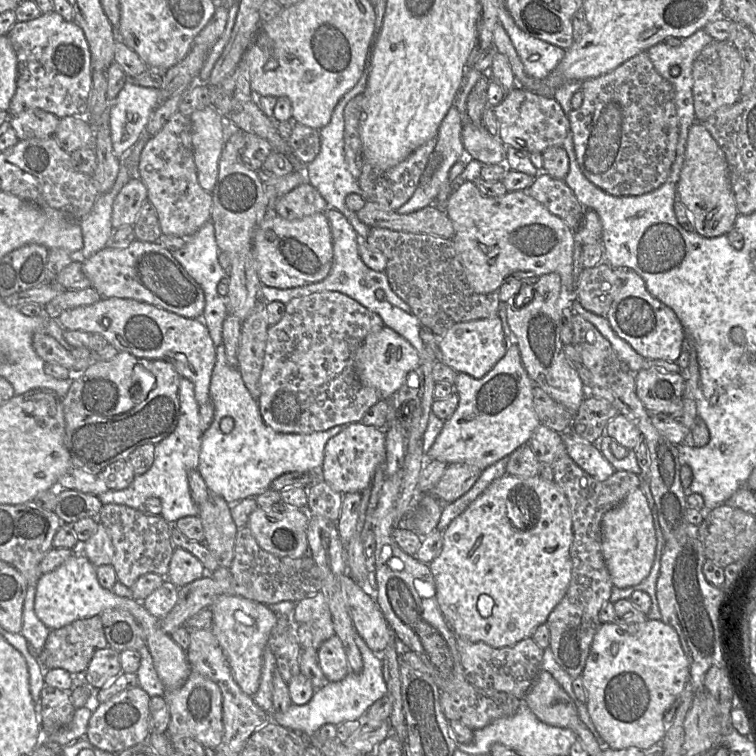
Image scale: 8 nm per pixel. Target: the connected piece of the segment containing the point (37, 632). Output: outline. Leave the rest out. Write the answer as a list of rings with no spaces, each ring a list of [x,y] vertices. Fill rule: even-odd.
[[[28,585],[23,606],[23,623],[21,634],[37,652],[43,650],[50,629],[45,626],[34,612],[36,585]]]

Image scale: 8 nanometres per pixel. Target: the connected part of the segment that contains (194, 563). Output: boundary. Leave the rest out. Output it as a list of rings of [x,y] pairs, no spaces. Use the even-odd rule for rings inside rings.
[[[175,548],[170,560],[167,578],[177,588],[208,574],[203,564],[194,555],[182,548]]]

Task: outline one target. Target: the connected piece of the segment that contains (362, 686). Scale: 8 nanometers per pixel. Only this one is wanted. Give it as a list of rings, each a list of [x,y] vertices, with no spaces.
[[[357,632],[355,641],[362,655],[362,671],[360,673],[351,671],[339,682],[327,682],[322,688],[316,690],[309,703],[291,704],[285,713],[274,718],[274,722],[298,732],[308,739],[326,724],[338,727],[348,721],[362,720],[369,708],[388,693],[388,689],[383,676],[381,655],[374,653]]]

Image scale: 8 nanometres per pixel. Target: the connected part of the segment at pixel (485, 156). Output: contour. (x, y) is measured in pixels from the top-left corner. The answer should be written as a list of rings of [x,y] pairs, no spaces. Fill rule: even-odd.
[[[470,121],[465,122],[461,140],[465,151],[482,165],[506,164],[506,146],[499,137],[492,137],[485,127],[480,129]]]

